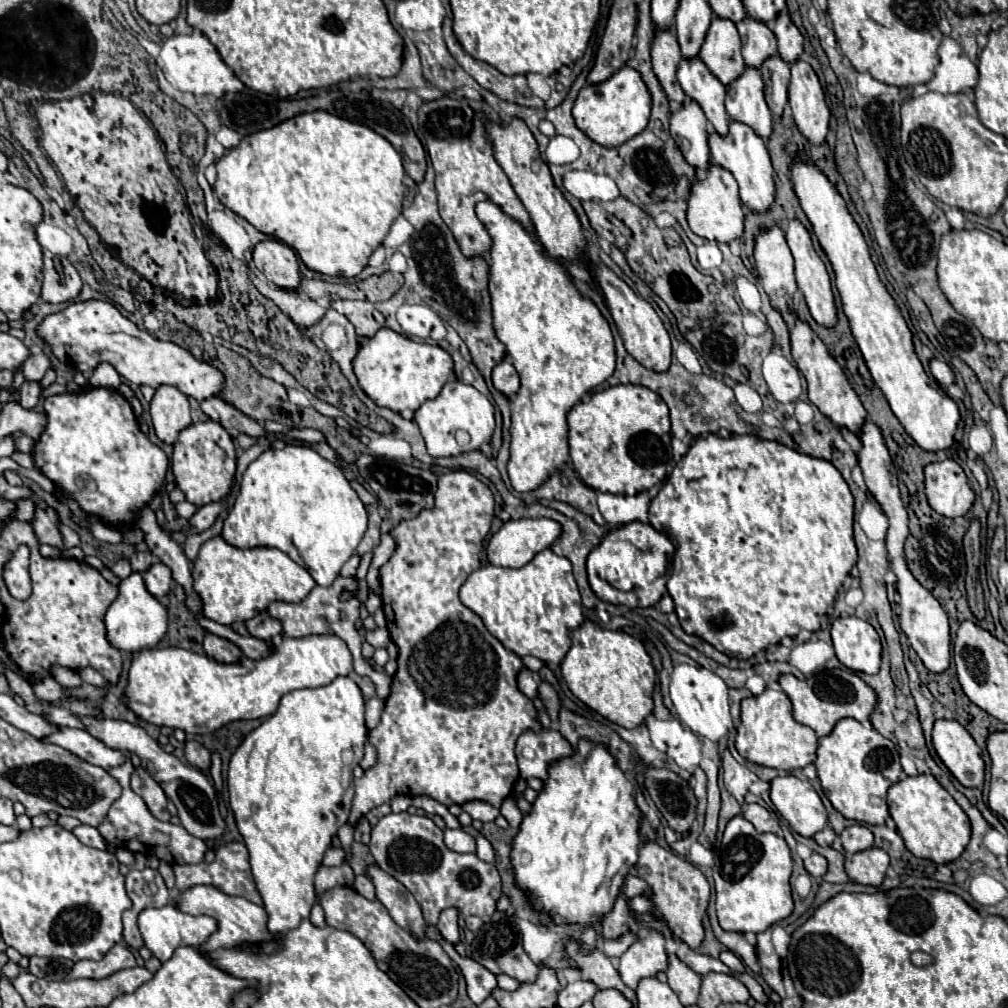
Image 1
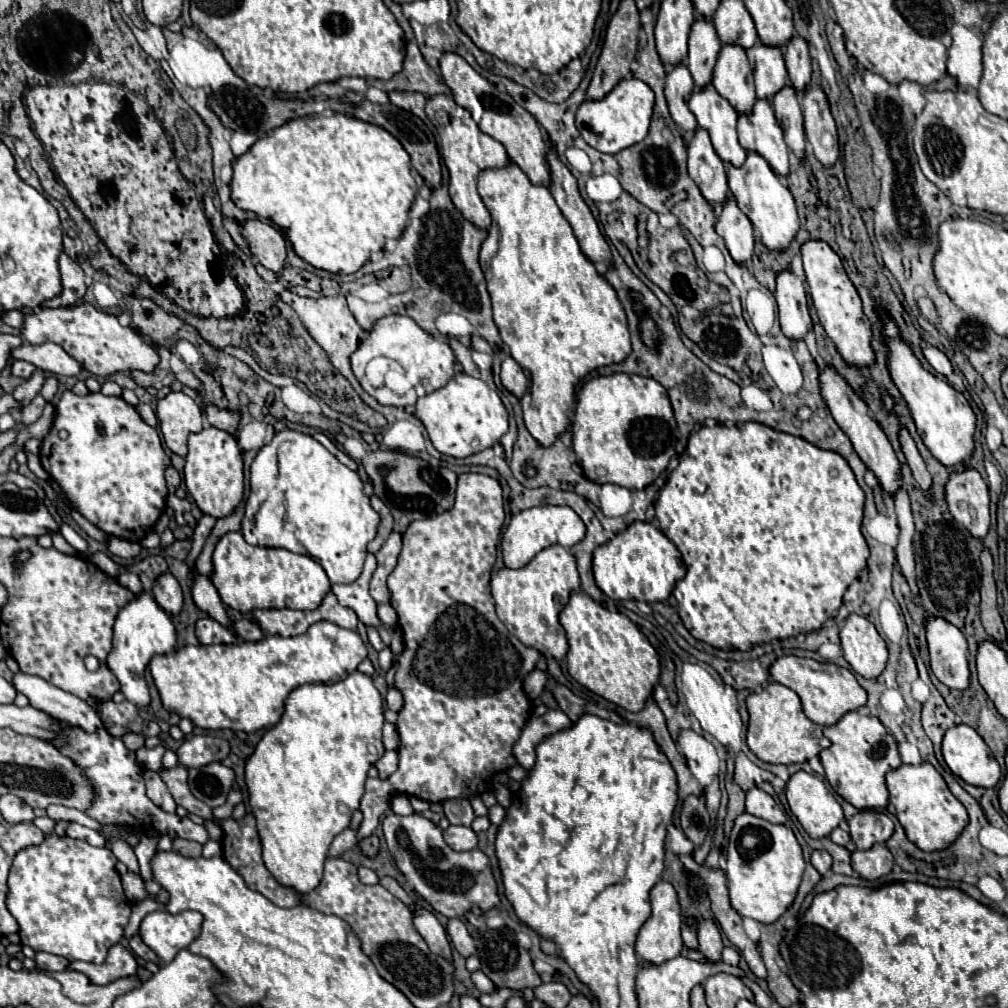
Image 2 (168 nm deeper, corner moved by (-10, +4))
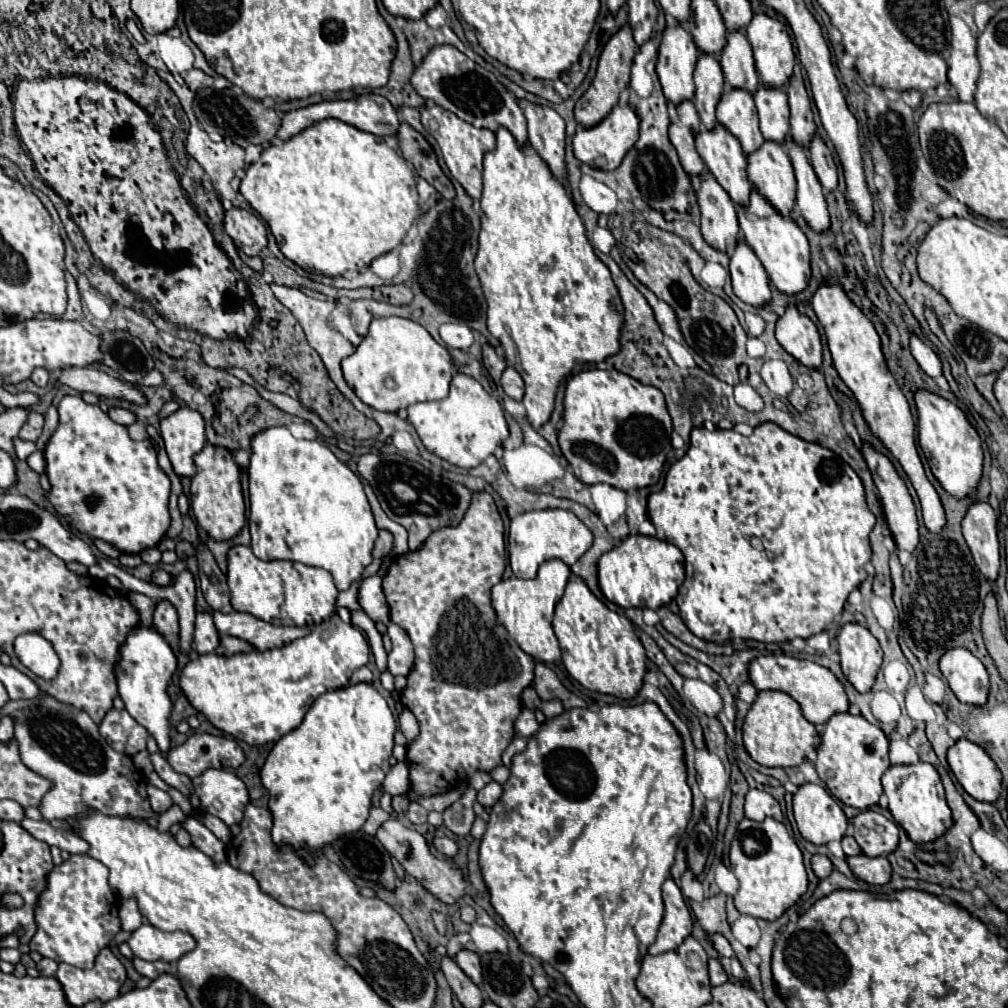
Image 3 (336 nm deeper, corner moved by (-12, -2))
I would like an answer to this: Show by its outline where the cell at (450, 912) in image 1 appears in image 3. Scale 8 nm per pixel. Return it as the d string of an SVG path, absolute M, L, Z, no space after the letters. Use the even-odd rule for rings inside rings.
M460 950L456 954L456 962L464 970L464 974L468 978L472 978L474 984L482 982L482 976L480 976L480 956L476 952L472 952L472 950Z

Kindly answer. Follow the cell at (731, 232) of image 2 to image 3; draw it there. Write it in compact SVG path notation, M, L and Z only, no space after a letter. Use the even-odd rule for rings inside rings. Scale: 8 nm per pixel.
M738 240L738 246L730 252L730 276L734 294L742 302L752 306L764 306L770 302L770 286L764 266L744 240Z

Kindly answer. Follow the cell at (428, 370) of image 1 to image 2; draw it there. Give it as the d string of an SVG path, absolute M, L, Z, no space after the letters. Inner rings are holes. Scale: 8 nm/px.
M390 314L380 320L376 320L374 328L368 332L368 338L360 342L356 352L350 356L350 366L362 388L376 398L384 406L414 406L414 402L420 396L426 396L438 388L442 388L452 376L454 376L454 352L446 342L436 340L428 332L424 332L410 316L400 316L400 314ZM376 356L386 356L396 360L404 368L404 382L398 384L398 388L374 388L364 374L366 364L376 358Z

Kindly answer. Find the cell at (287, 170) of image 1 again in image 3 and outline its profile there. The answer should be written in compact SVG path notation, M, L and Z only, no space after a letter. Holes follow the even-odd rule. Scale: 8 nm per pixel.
M334 118L322 120L290 140L268 146L258 162L246 168L240 194L270 226L284 256L306 272L322 276L342 276L360 270L380 254L394 250L420 214L416 180L408 162L382 136Z

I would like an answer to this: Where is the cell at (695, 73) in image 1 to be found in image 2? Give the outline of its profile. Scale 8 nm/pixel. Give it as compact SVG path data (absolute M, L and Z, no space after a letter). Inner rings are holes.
M712 84L704 88L704 92L692 92L692 100L688 102L690 112L696 116L698 128L706 130L716 154L724 164L742 166L746 160L746 152L740 148L736 140L736 122L738 116L732 112L732 106L722 96L716 96Z

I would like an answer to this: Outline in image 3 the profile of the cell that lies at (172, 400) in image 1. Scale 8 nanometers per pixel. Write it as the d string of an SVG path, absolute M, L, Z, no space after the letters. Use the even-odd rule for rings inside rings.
M180 406L160 420L160 436L174 472L178 476L194 476L196 466L192 458L206 444L202 414L188 406Z

